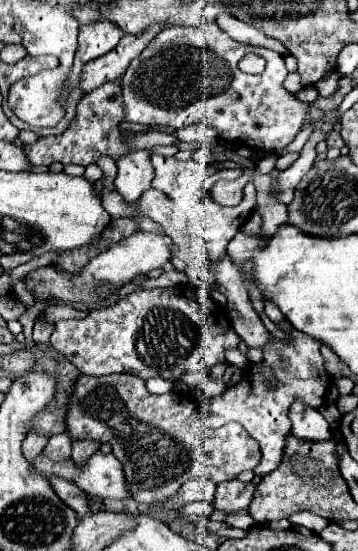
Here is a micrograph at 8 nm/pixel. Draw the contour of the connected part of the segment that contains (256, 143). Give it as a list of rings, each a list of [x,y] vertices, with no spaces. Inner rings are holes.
[[[215,22],[213,24],[205,24],[205,26],[197,26],[197,28],[167,28],[167,30],[163,30],[133,62],[131,62],[131,66],[127,68],[127,72],[123,74],[123,100],[125,100],[125,118],[127,118],[127,122],[133,122],[133,124],[141,124],[141,126],[173,126],[175,130],[179,130],[179,128],[185,128],[185,126],[191,126],[191,124],[197,124],[197,122],[207,122],[207,124],[211,124],[211,126],[215,126],[215,130],[219,132],[219,136],[221,136],[221,140],[225,140],[225,142],[229,142],[229,144],[245,144],[245,146],[249,146],[249,148],[253,148],[253,150],[269,150],[269,152],[281,152],[287,144],[291,144],[293,142],[293,138],[297,136],[297,132],[303,128],[303,124],[305,124],[305,118],[309,116],[309,104],[305,104],[305,102],[299,102],[291,92],[287,92],[285,88],[283,88],[283,80],[285,80],[285,76],[287,76],[287,68],[285,68],[285,62],[283,62],[283,58],[277,54],[277,52],[273,52],[273,50],[267,50],[267,48],[261,48],[261,46],[251,46],[251,44],[243,44],[243,42],[237,42],[237,40],[233,40],[227,32],[223,32]],[[249,52],[255,52],[255,54],[259,54],[259,56],[263,56],[265,60],[267,60],[267,68],[265,68],[265,72],[263,74],[257,74],[257,76],[253,76],[253,74],[245,74],[245,72],[241,72],[239,68],[237,68],[237,62],[245,56],[245,54],[249,54]]]

